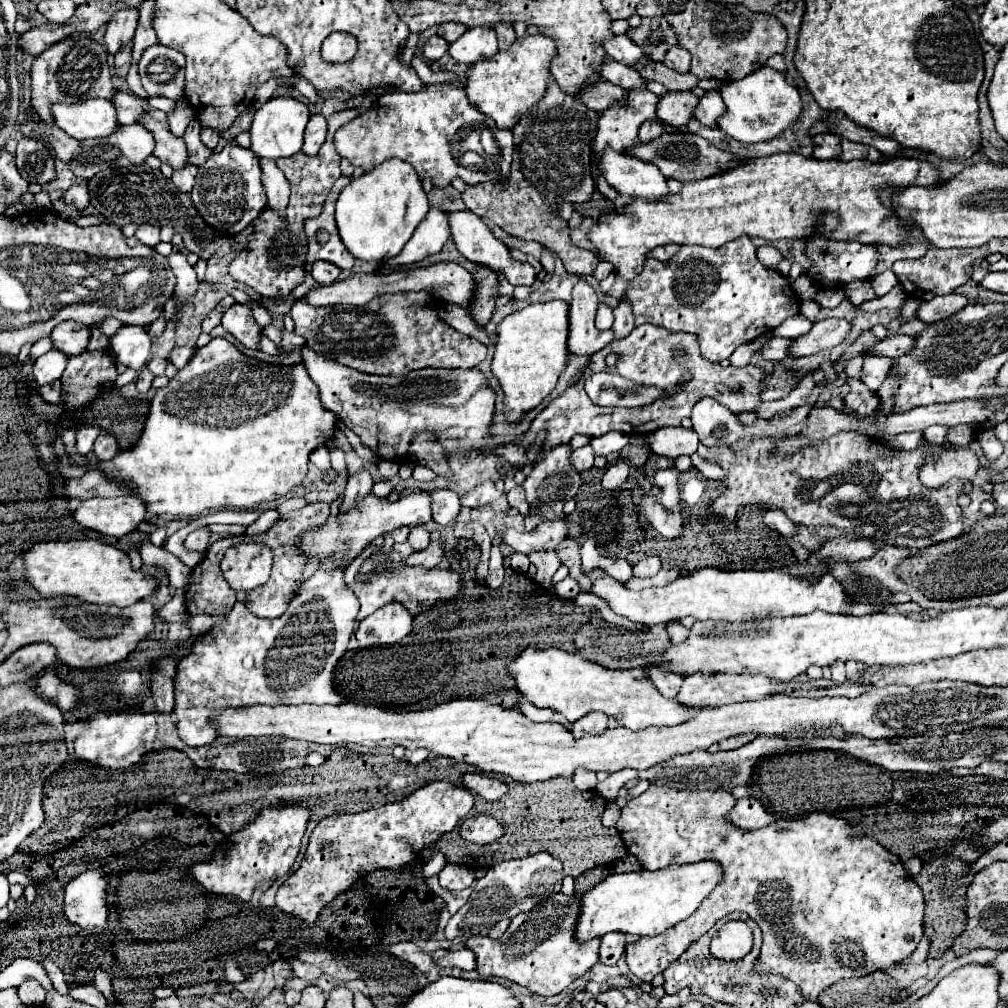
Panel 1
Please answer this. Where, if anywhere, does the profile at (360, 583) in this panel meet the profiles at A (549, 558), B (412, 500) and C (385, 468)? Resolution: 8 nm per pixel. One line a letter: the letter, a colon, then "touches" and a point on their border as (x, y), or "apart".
A: apart
B: touches (359, 554)
C: apart

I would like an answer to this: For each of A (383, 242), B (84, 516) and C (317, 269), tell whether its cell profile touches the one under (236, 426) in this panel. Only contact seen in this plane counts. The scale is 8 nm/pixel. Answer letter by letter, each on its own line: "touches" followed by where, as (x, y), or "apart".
A: apart
B: touches (146, 507)
C: apart

